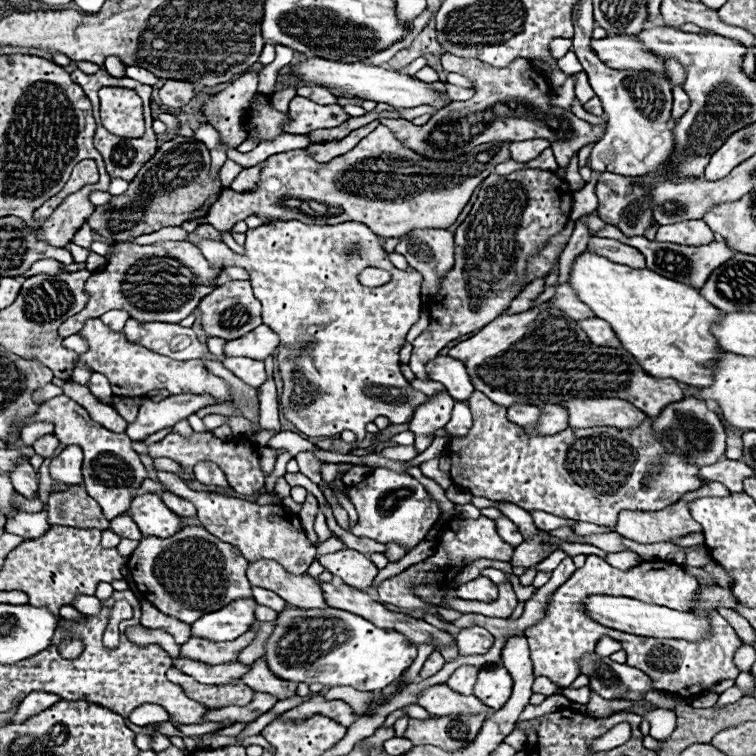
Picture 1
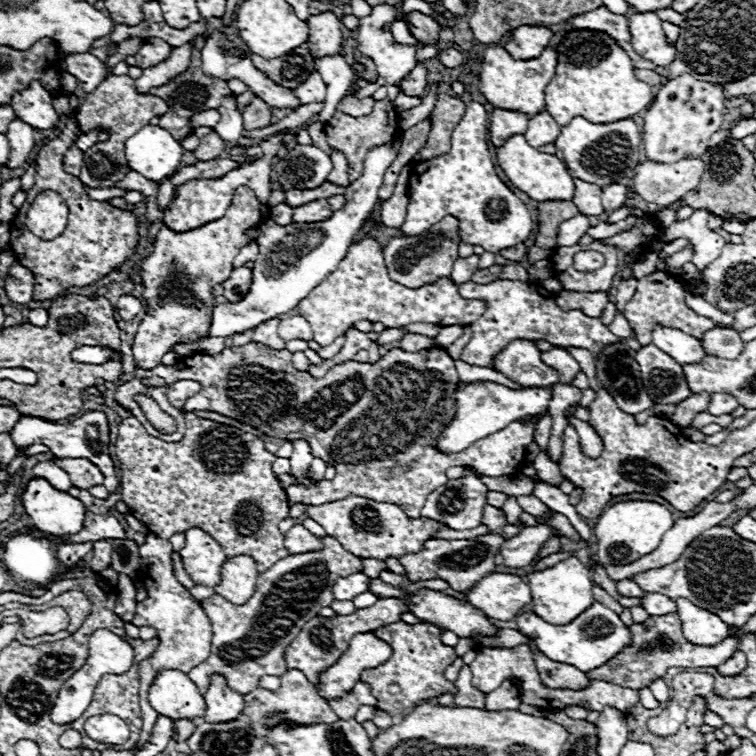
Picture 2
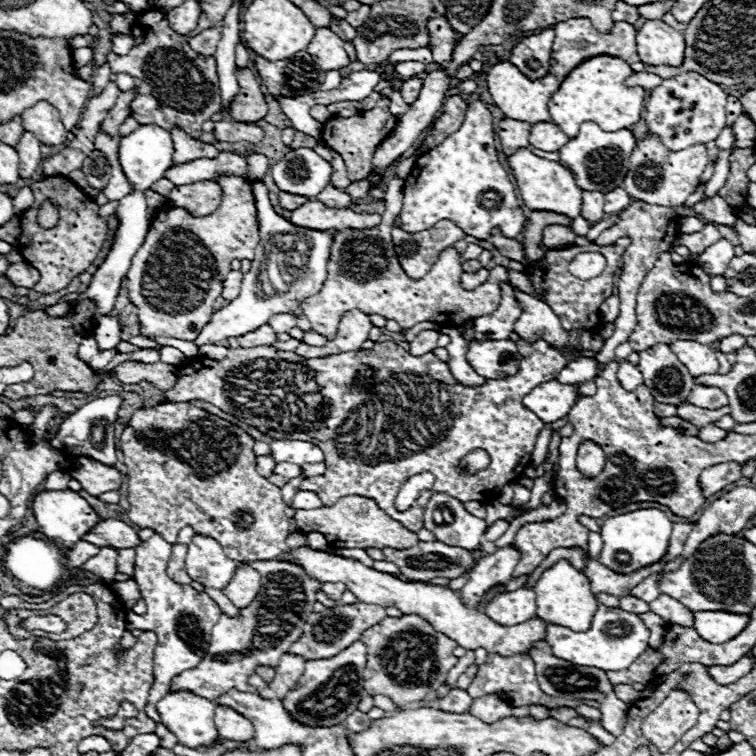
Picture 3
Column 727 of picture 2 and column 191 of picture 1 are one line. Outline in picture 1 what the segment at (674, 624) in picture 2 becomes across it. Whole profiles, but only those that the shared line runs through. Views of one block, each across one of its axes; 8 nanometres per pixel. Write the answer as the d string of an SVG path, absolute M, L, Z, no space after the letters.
M246 632L244 638L236 638L230 642L210 642L210 640L198 640L190 638L182 644L180 656L204 664L224 664L224 662L236 662L238 654L252 642L254 632Z

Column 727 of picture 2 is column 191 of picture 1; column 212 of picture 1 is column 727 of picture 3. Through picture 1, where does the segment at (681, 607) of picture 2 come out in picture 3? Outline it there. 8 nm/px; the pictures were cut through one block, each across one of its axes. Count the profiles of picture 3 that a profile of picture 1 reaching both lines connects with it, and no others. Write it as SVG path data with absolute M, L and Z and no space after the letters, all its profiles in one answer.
M724 610L710 612L694 612L694 628L696 632L714 644L722 644L738 636L750 622L750 614L734 614Z

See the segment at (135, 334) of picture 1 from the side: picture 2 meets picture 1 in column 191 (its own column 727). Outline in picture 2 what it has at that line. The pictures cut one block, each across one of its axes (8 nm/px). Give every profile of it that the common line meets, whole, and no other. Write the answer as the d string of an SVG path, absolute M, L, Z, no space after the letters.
M716 326L704 332L700 342L704 344L704 352L708 356L718 356L726 360L736 360L736 356L740 356L740 352L744 350L744 342L740 340L740 334L734 328Z

